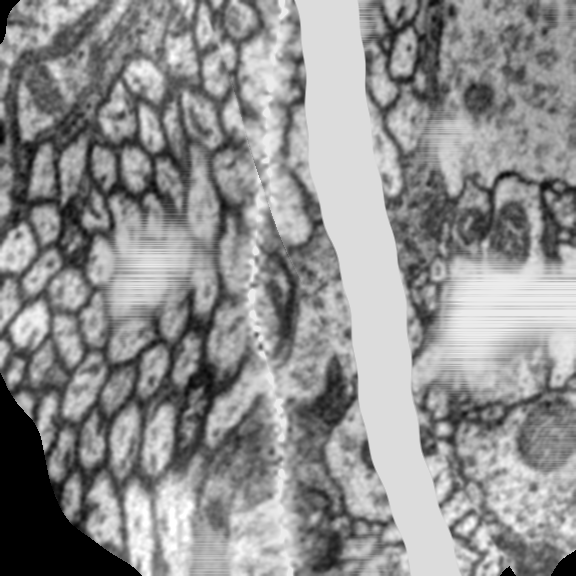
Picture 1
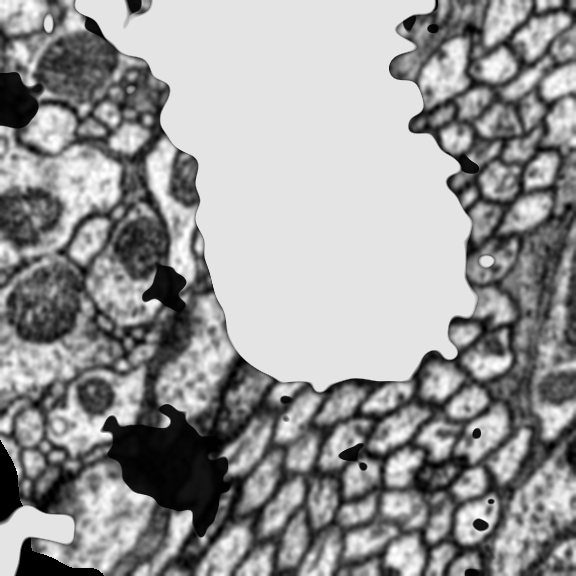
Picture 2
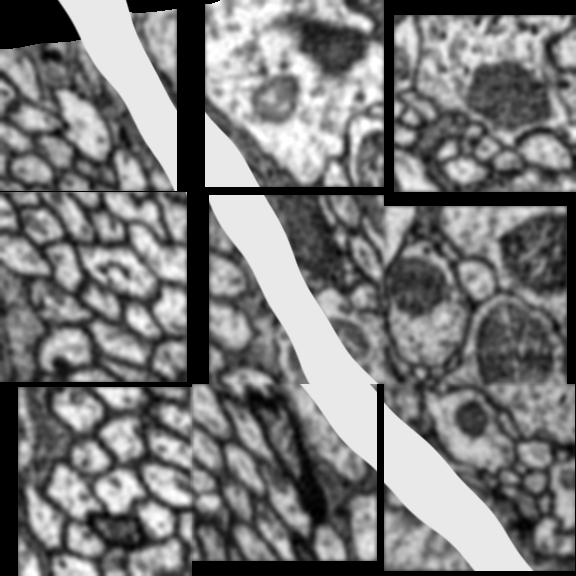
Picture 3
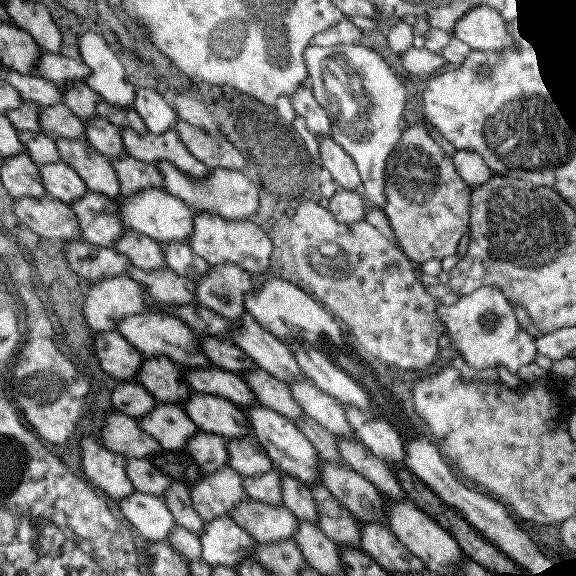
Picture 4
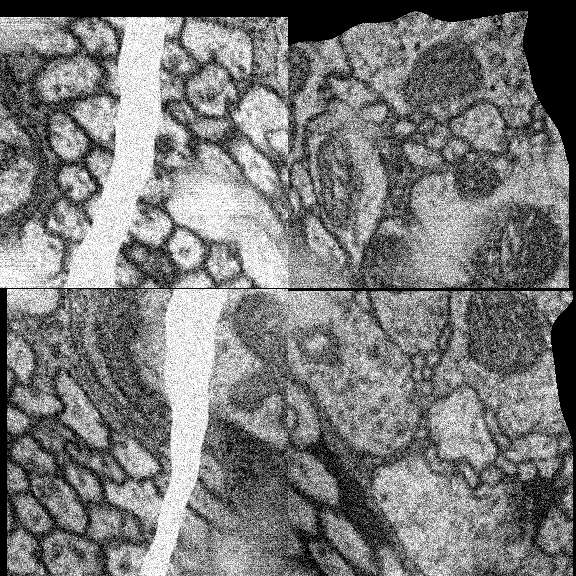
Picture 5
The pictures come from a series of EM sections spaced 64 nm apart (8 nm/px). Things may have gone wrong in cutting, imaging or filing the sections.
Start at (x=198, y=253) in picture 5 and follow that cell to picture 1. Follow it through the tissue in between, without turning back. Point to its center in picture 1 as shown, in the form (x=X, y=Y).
(x=100, y=265)

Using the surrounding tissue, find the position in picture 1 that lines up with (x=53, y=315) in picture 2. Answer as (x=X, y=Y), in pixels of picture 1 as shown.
(x=533, y=437)

